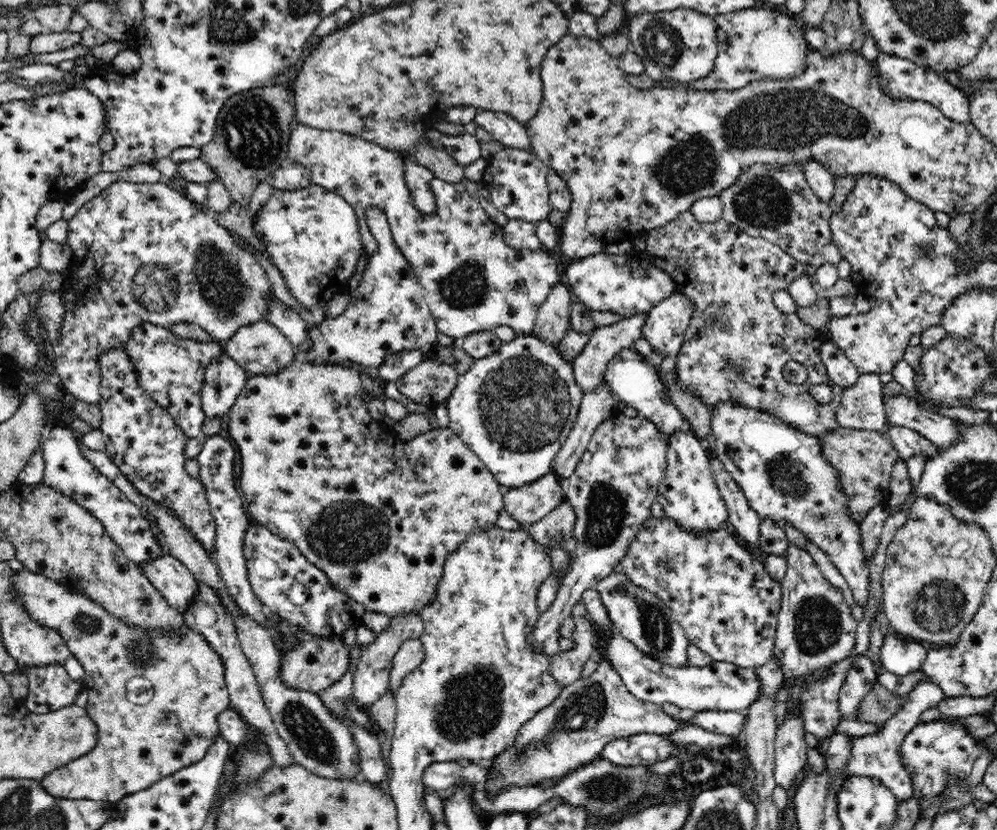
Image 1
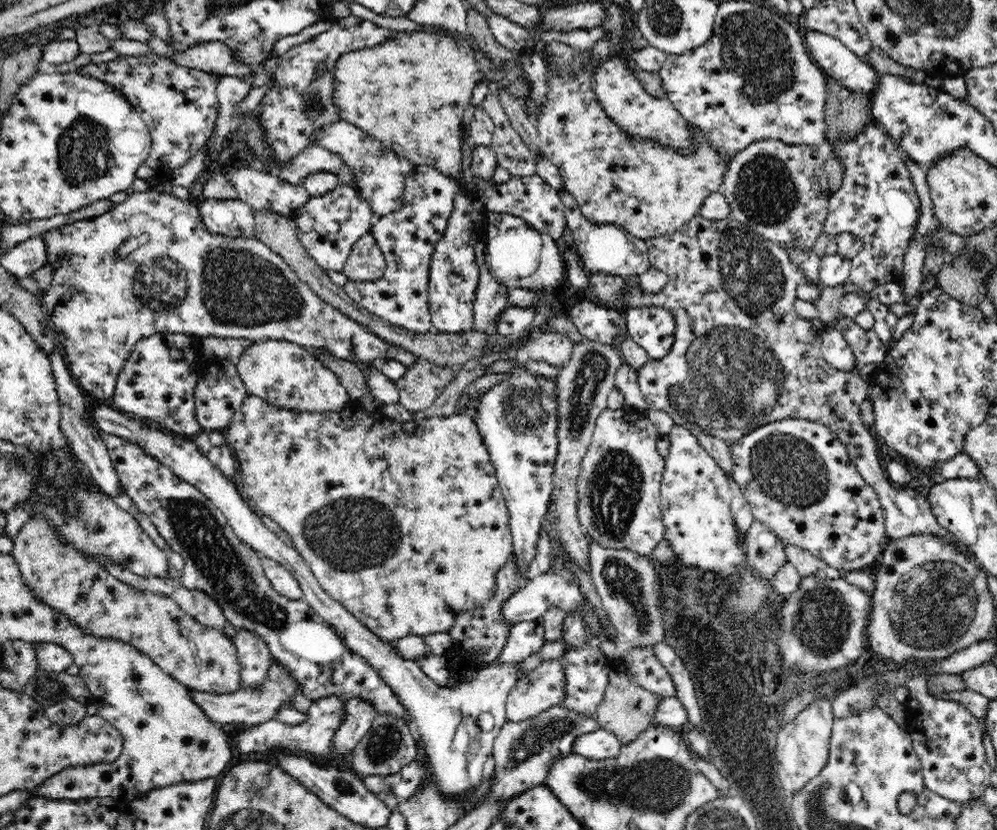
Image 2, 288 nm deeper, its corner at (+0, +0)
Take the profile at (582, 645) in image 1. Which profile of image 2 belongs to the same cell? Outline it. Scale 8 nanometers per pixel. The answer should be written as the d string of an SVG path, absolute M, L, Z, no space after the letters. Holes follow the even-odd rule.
M560 660L542 662L530 676L518 680L506 700L508 722L522 722L560 706L566 698L566 676Z

